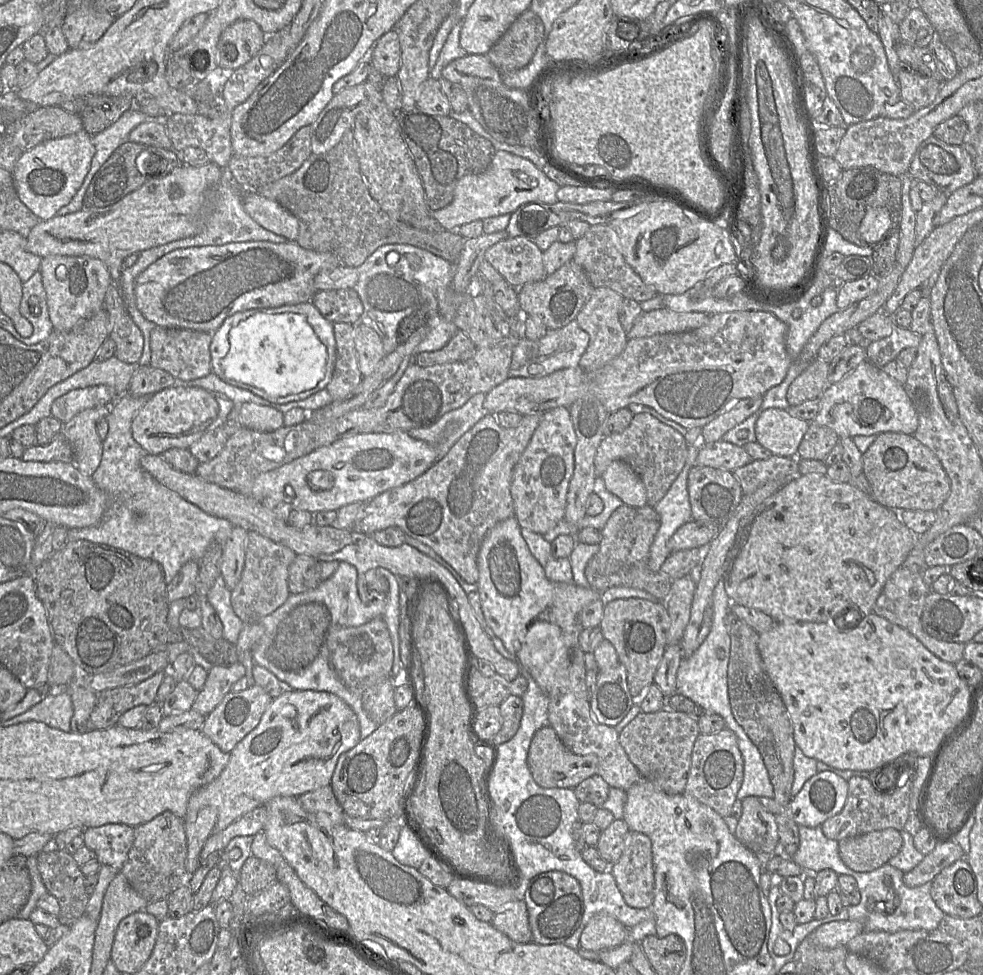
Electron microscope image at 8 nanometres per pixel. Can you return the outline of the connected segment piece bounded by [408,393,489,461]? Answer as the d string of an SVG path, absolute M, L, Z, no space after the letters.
M475 394L463 406L444 414L432 425L411 429L408 434L434 446L439 461L465 432L489 414L483 405L484 400L485 394Z

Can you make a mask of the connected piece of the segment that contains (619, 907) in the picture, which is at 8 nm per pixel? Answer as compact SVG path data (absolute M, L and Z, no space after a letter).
M494 637L492 642L496 650L503 657L517 663L520 675L528 682L527 690L521 696L523 701L523 714L520 726L516 734L509 741L497 745L498 759L488 784L493 810L493 839L497 844L504 846L510 852L515 879L520 881L531 880L537 875L548 871L562 871L577 879L582 889L584 914L579 927L564 942L567 947L573 950L580 948L581 934L589 920L597 913L609 914L627 927L629 929L629 937L627 940L629 941L640 943L645 937L656 935L656 921L652 908L637 909L628 906L617 887L612 873L609 870L606 872L594 870L584 861L581 852L575 848L572 838L572 828L579 819L578 807L581 802L577 799L574 790L572 788L544 788L539 786L533 779L527 764L527 757L535 732L542 727L550 726L548 719L549 696L541 690L517 657L505 648L500 638Z

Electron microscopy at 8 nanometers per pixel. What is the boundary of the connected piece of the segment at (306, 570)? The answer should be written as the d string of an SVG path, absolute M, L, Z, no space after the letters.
M296 555L289 566L288 588L290 594L315 589L321 582L320 562L308 555Z

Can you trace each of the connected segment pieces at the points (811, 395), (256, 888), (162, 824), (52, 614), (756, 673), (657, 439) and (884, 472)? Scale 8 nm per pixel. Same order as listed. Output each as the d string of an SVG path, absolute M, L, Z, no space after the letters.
M818 358L810 363L787 390L786 398L789 406L800 405L821 396L828 387L829 364Z
M250 855L239 872L238 884L246 896L255 895L277 881L274 866Z
M165 811L151 821L134 828L134 841L121 869L130 886L148 903L167 899L180 886L187 885L185 871L187 842L184 821Z
M88 540L66 542L54 550L35 571L38 597L43 602L56 644L71 657L79 671L99 674L139 660L169 643L186 642L196 648L213 666L230 666L239 662L236 645L226 639L214 639L201 627L171 628L167 622L170 603L162 566L151 559L141 558L106 544Z
M731 610L725 617L725 624L731 641L727 672L731 711L735 721L743 728L762 756L774 789L773 799L783 807L782 812L774 815L778 826L781 851L785 856L792 857L799 847L798 825L792 819L792 812L789 809L792 800L793 758L796 748L793 726L781 696L764 669L758 649L760 634L744 620L739 619Z
M639 413L634 414L624 431L602 439L595 456L595 471L596 477L601 477L611 462L626 462L642 479L647 492L647 504L654 507L667 494L686 459L687 443L682 434L648 413Z
M879 434L863 454L863 473L873 490L873 498L894 511L936 511L950 494L950 479L936 455L914 435Z

